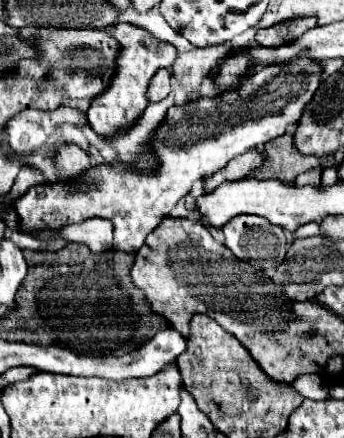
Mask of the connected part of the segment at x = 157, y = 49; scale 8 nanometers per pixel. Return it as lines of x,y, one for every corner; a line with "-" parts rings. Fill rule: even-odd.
117,26
113,38
119,44
119,54
115,58
115,72
109,78
109,86
103,94
91,100
87,110
87,120
97,134
113,134
119,128
129,126
147,106
147,84
159,68
171,66
177,52
167,42
155,42
145,30
135,30
135,26

